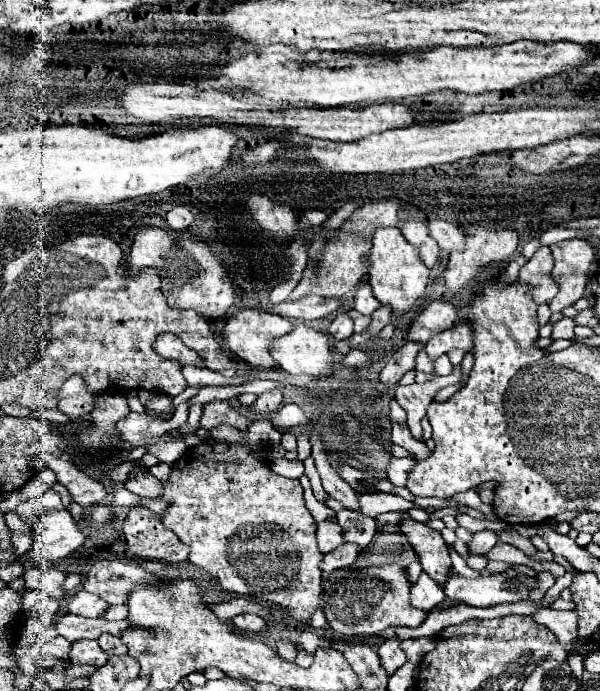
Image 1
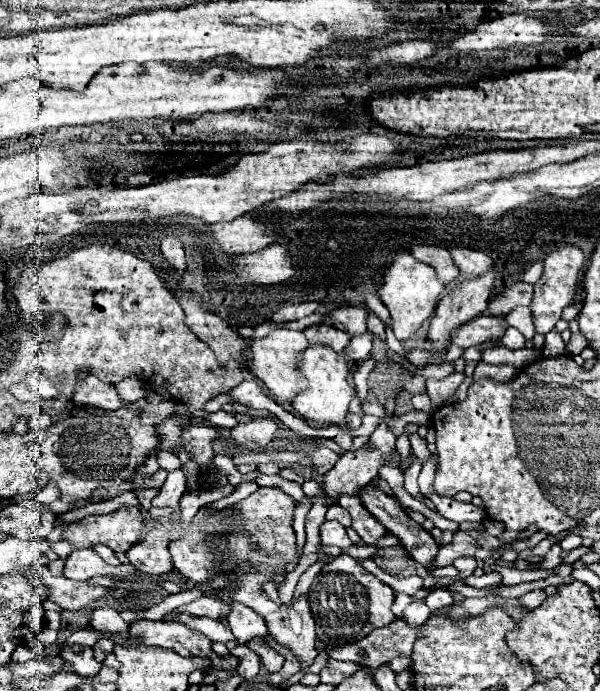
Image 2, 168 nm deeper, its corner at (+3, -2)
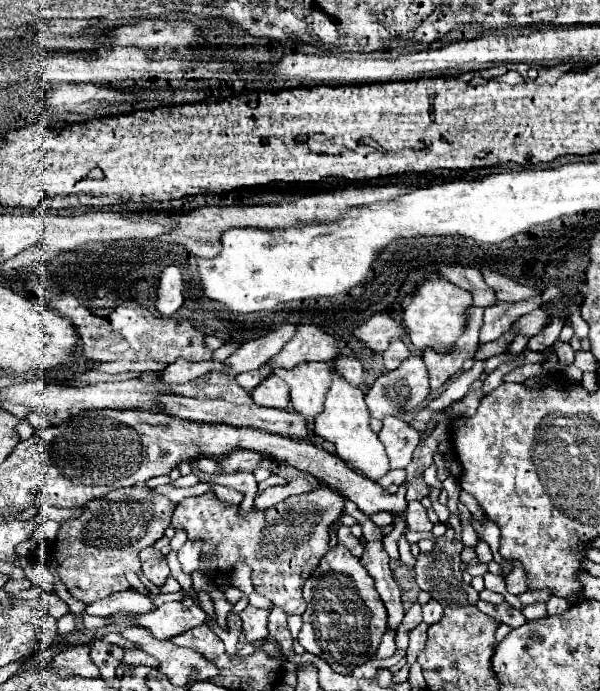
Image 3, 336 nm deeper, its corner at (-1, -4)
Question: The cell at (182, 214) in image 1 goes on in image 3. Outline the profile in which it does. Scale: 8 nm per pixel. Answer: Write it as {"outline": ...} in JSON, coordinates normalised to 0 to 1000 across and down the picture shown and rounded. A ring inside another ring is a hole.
{"outline":[[[285,381],[285,384],[272,392],[272,398],[268,398],[258,447],[262,447],[272,459],[285,459],[285,456],[302,444],[302,438],[305,438],[305,421],[308,421],[305,389],[302,389],[302,384]]]}

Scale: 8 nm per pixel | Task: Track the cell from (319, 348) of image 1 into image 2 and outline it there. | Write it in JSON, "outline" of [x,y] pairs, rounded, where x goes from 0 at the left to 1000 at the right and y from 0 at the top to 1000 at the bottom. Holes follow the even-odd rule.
{"outline":[[[525,499],[512,502],[505,508],[505,520],[498,525],[498,537],[512,546],[518,554],[515,566],[502,569],[492,575],[488,592],[512,609],[522,609],[528,615],[562,615],[562,618],[578,618],[575,601],[582,598],[582,583],[592,572],[592,563],[578,554],[578,540],[582,540],[582,525],[575,522],[572,511],[558,511],[548,502]]]}

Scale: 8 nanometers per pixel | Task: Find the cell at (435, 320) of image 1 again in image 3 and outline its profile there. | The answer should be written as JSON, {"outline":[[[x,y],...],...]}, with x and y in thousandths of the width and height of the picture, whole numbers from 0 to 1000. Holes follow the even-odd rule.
{"outline":[[[892,447],[888,453],[878,453],[878,456],[865,459],[848,473],[848,482],[885,488],[885,485],[892,485],[892,479],[898,479],[898,473],[905,473],[905,462],[912,462],[912,453],[905,447]]]}

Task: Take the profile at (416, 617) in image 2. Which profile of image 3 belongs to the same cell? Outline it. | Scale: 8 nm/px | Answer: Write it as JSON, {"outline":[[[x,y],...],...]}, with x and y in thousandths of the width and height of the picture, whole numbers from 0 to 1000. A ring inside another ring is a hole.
{"outline":[[[698,902],[692,910],[682,913],[682,939],[678,939],[678,959],[682,962],[695,954],[698,942],[705,939],[705,931],[712,928],[712,907],[715,907],[712,902]]]}

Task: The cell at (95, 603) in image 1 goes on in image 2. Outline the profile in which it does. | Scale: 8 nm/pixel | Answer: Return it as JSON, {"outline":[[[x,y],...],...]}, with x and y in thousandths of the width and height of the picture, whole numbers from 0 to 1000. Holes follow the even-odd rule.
{"outline":[[[165,878],[152,887],[152,907],[178,919],[198,919],[208,931],[215,928],[215,902],[202,896],[202,890],[185,878]]]}

